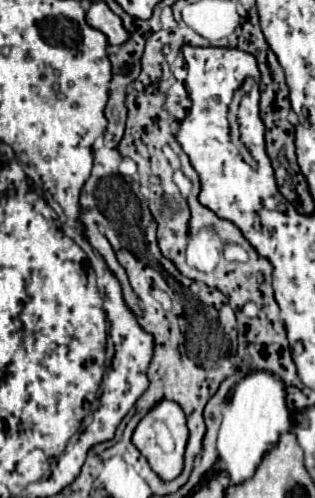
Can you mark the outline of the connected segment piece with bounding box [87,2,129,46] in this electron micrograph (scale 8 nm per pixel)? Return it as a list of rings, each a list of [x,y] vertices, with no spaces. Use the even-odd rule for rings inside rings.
[[[105,2],[91,4],[91,8],[87,10],[87,22],[93,28],[101,30],[109,38],[109,44],[113,44],[113,46],[121,46],[129,40],[129,32],[123,28],[121,18],[117,14],[113,14]]]

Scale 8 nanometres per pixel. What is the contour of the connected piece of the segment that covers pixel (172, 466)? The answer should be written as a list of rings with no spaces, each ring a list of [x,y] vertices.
[[[159,402],[137,426],[137,430],[133,432],[133,444],[139,448],[139,452],[147,458],[149,466],[153,468],[153,472],[169,482],[175,480],[181,472],[183,472],[183,458],[185,458],[185,446],[187,446],[187,438],[189,438],[189,430],[185,424],[185,414],[181,410],[179,404],[175,402]]]

